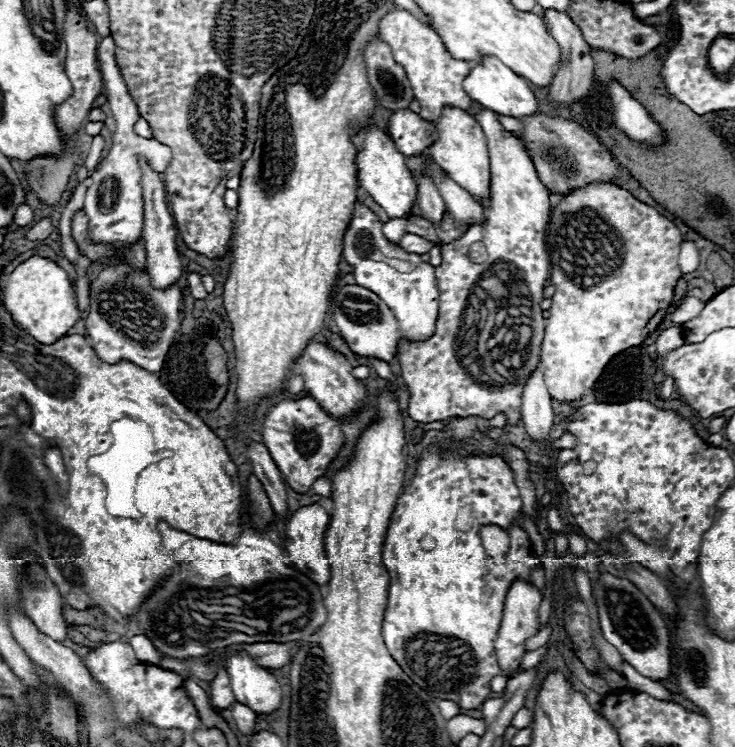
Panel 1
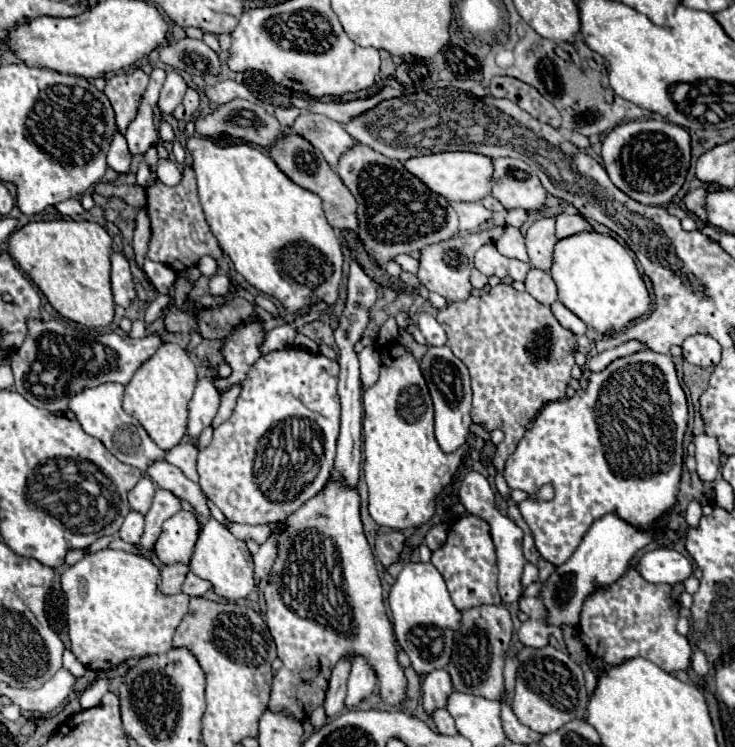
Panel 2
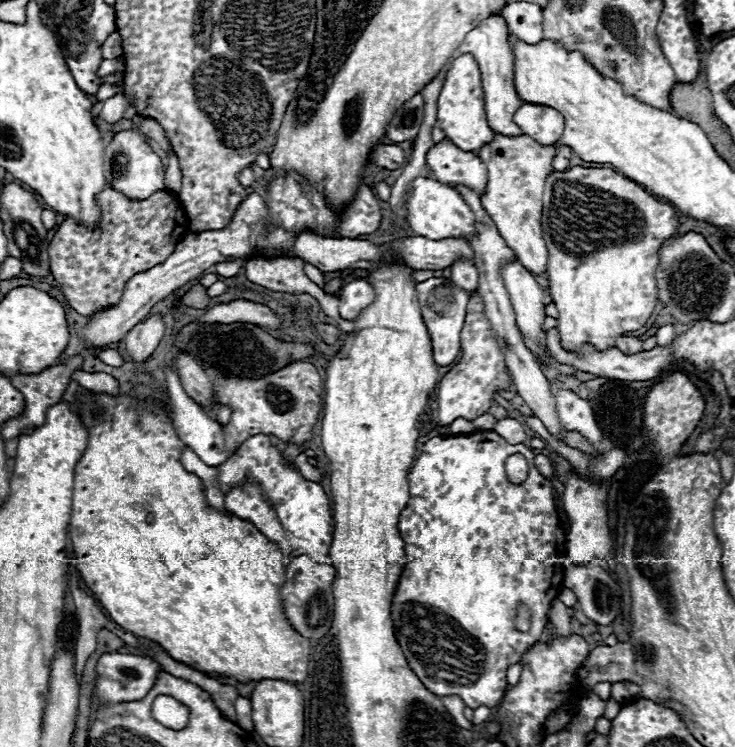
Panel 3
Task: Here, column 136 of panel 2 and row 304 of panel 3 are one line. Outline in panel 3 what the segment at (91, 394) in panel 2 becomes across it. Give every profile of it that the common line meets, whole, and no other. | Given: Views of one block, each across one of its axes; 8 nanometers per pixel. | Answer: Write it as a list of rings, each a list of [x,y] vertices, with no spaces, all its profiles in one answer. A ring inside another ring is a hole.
[[[430,278],[426,282],[420,282],[416,286],[418,298],[420,298],[420,310],[426,322],[426,328],[432,338],[432,350],[434,360],[438,366],[452,364],[460,354],[460,334],[466,320],[466,308],[468,308],[468,294],[462,292],[456,284],[452,284],[450,278]]]

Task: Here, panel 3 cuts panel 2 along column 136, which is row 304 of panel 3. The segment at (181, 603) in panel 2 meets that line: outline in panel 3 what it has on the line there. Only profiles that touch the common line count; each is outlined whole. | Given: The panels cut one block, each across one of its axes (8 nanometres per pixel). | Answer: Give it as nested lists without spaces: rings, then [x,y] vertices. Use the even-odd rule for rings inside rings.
[[[574,166],[568,168],[564,172],[552,172],[546,178],[546,186],[544,186],[544,210],[542,210],[542,236],[546,242],[546,248],[550,252],[550,260],[548,260],[548,280],[550,280],[550,294],[552,300],[560,312],[558,318],[558,330],[560,330],[560,340],[562,346],[566,350],[578,350],[584,342],[594,344],[598,350],[606,350],[610,346],[614,346],[614,338],[624,334],[624,332],[634,332],[638,328],[642,328],[648,318],[652,316],[656,304],[658,304],[658,290],[656,290],[656,266],[658,266],[658,250],[662,248],[664,240],[670,236],[678,234],[678,214],[676,210],[670,206],[666,208],[666,204],[658,202],[652,194],[648,194],[646,190],[642,190],[640,186],[636,186],[634,182],[626,180],[622,174],[610,170],[610,168],[582,168],[582,166]]]

